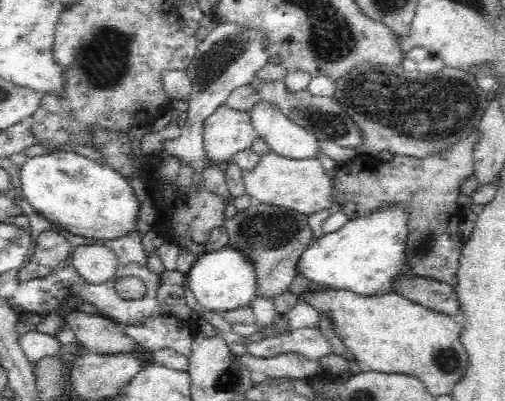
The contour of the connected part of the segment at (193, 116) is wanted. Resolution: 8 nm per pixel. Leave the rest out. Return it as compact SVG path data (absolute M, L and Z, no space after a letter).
M218 22L218 27L212 29L212 31L210 31L210 34L199 42L195 59L192 59L192 62L186 67L186 69L184 69L184 71L188 74L188 78L190 78L190 93L188 93L188 95L186 95L186 98L184 99L189 105L188 110L186 111L188 118L185 120L184 127L182 127L181 129L181 134L177 138L168 138L167 141L161 143L161 148L163 149L165 155L176 157L180 162L188 162L190 164L194 171L193 183L202 182L202 176L200 176L200 173L204 171L204 167L206 167L206 165L208 164L208 161L204 158L205 149L203 148L204 122L208 119L208 117L210 117L210 115L214 113L214 111L216 111L217 107L220 107L220 105L225 103L225 101L228 99L228 96L230 95L230 92L233 89L236 89L237 87L240 87L242 85L246 85L246 83L250 83L250 81L254 79L256 71L260 71L260 69L262 69L262 67L264 67L266 63L270 63L270 52L268 52L268 49L270 49L270 46L267 45L267 35L265 35L265 33L261 29L256 29L255 27L251 27L251 25L248 25L248 27L246 27L245 25L243 25L243 23Z

